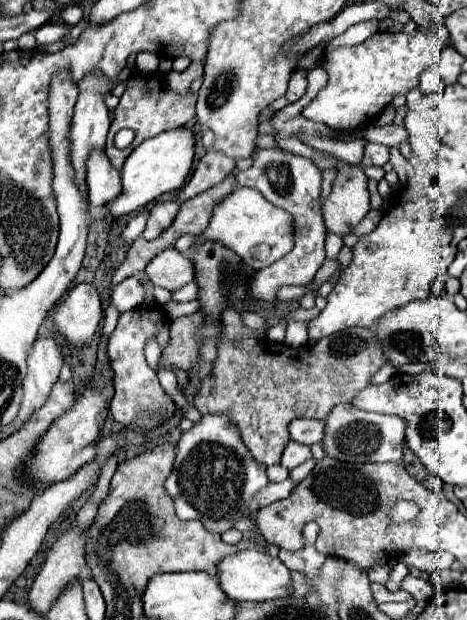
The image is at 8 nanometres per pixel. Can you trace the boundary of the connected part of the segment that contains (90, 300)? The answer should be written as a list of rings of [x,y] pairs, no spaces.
[[[93,284],[73,286],[65,300],[53,310],[53,324],[57,332],[73,346],[83,348],[93,342],[99,320],[103,316],[101,300]]]

